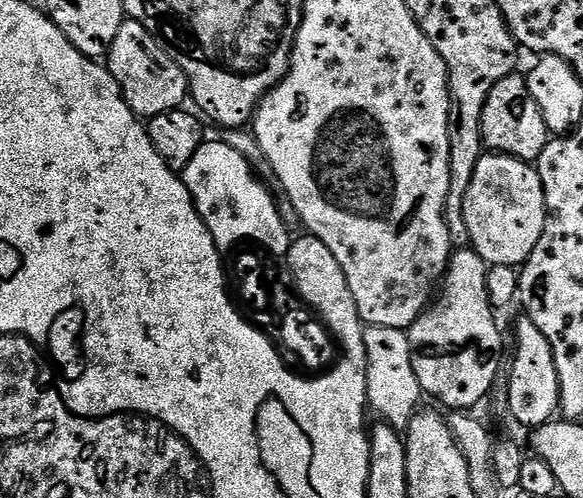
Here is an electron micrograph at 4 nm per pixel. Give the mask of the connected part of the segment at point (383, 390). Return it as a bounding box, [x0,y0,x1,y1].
[362,325,424,431]

